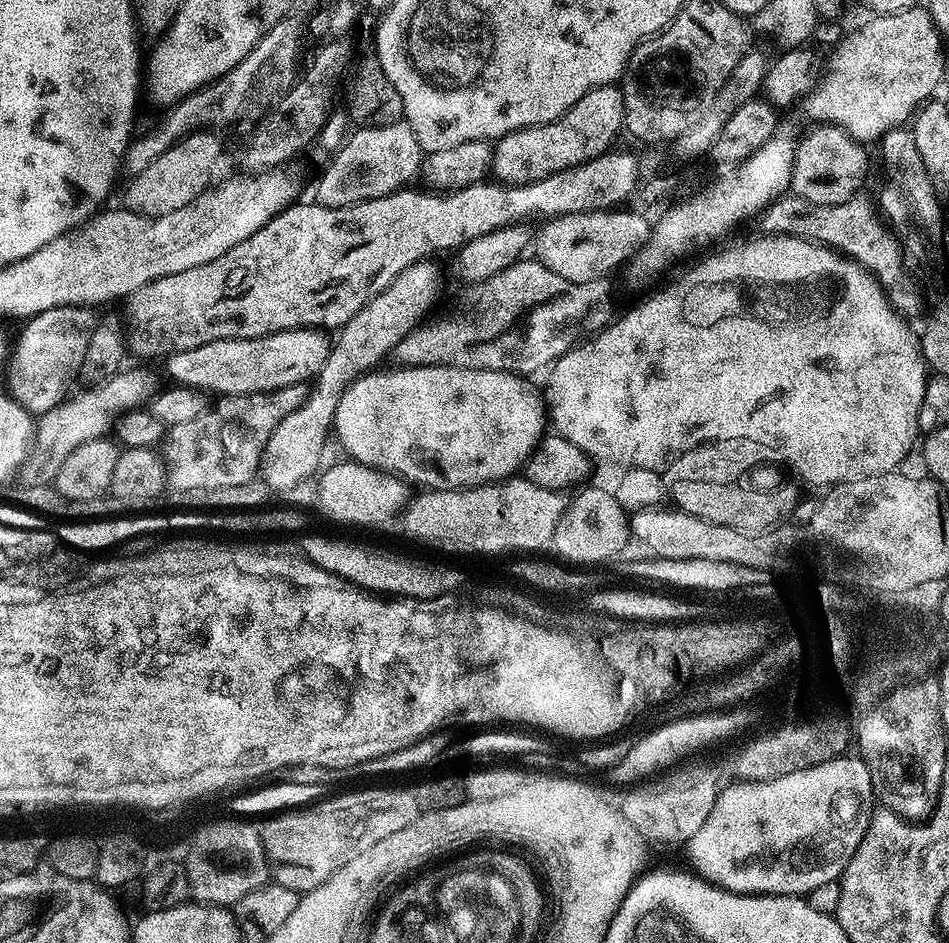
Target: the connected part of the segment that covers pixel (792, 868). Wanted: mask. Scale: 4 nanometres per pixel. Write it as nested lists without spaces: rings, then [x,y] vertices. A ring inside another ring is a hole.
[[[856,754],[835,756],[833,760],[827,760],[818,766],[800,770],[794,774],[780,776],[777,780],[754,780],[736,784],[730,788],[724,786],[719,789],[719,796],[716,797],[716,804],[710,812],[709,818],[701,830],[694,834],[690,842],[694,846],[696,860],[701,868],[699,871],[704,873],[713,883],[719,884],[728,892],[736,892],[739,896],[804,896],[820,886],[825,886],[826,883],[839,881],[846,866],[854,858],[868,828],[872,825],[874,793],[870,770]]]

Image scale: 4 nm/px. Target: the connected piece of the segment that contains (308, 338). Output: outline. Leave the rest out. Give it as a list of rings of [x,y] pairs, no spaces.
[[[291,328],[286,332],[272,332],[269,336],[246,338],[245,340],[219,340],[194,350],[173,352],[167,357],[168,372],[177,385],[199,390],[201,393],[216,392],[217,397],[246,396],[259,392],[272,392],[292,384],[304,384],[317,377],[327,360],[330,340],[323,331],[314,328]]]

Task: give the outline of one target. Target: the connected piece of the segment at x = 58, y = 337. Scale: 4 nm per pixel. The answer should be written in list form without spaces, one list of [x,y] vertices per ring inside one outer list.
[[[67,304],[61,308],[51,308],[40,312],[37,316],[27,321],[28,328],[20,332],[18,344],[14,346],[9,357],[8,370],[12,374],[9,393],[11,397],[34,416],[47,415],[50,409],[54,409],[63,403],[66,393],[66,384],[74,371],[81,367],[87,351],[89,338],[94,334],[98,323],[98,316],[95,316],[91,307],[82,304]]]

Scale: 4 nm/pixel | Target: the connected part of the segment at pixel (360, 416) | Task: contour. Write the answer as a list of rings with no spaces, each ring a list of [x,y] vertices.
[[[426,364],[416,368],[396,368],[393,372],[380,372],[373,370],[367,375],[358,377],[342,394],[338,404],[334,436],[340,439],[340,444],[349,452],[351,459],[357,464],[365,464],[367,468],[376,468],[379,472],[390,476],[399,477],[409,485],[416,484],[419,480],[428,480],[432,476],[432,468],[440,467],[444,475],[443,483],[454,488],[474,488],[478,484],[495,484],[502,480],[515,477],[523,469],[524,462],[529,454],[536,449],[546,429],[546,408],[541,397],[531,388],[529,381],[513,372],[499,372],[498,370],[466,370],[446,364]]]

